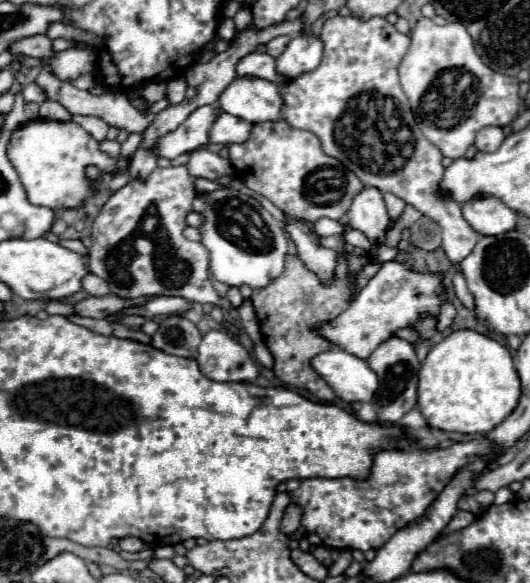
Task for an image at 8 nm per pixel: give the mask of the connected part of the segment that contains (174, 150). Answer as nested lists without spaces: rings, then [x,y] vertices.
[[[207,104],[197,108],[175,132],[169,132],[161,144],[157,144],[157,156],[175,160],[185,152],[193,152],[209,144],[209,132],[217,116],[221,114],[219,104]]]

